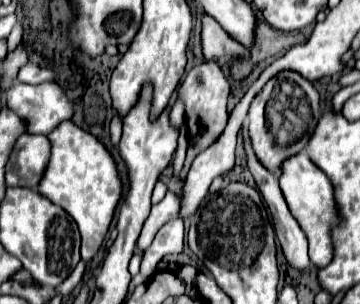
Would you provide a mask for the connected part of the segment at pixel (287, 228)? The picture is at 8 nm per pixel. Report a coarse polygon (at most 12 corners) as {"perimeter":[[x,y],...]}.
{"perimeter":[[247,136],[249,170],[269,206],[287,264],[311,272],[307,238],[279,180],[259,164]]}

